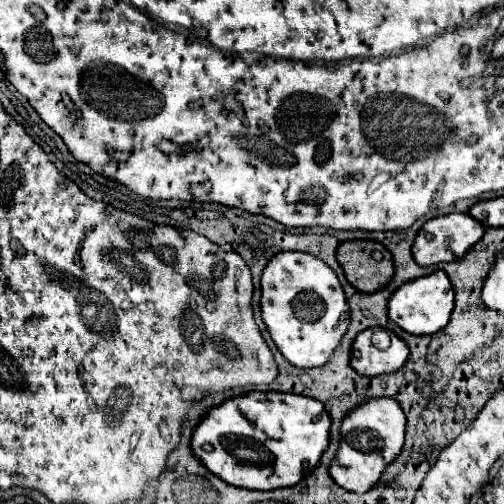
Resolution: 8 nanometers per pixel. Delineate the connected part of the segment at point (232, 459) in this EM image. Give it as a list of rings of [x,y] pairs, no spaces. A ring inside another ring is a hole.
[[[250,391],[208,411],[192,435],[194,455],[234,487],[274,491],[294,487],[320,463],[330,443],[330,415],[318,399],[296,393]]]

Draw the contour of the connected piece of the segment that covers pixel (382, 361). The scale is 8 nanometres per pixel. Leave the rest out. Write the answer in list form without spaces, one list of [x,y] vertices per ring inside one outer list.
[[[366,329],[362,331],[354,345],[352,345],[352,357],[350,357],[350,365],[366,377],[376,377],[376,375],[386,375],[392,371],[398,371],[400,367],[404,367],[404,363],[408,361],[410,349],[408,345],[396,337],[394,333],[390,333],[392,343],[388,349],[380,351],[372,345],[372,335],[376,329]]]

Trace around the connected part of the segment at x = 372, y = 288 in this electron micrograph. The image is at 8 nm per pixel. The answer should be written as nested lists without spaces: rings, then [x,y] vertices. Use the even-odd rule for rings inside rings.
[[[344,241],[338,249],[338,263],[346,279],[362,293],[380,291],[394,275],[392,253],[378,241]]]

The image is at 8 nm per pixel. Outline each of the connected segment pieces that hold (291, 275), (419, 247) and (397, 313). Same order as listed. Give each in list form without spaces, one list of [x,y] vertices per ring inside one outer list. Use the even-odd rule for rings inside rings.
[[[278,253],[262,273],[262,319],[278,351],[296,367],[324,367],[340,347],[350,323],[350,307],[340,281],[326,263],[310,253]]]
[[[450,213],[444,217],[430,219],[422,225],[422,229],[414,241],[412,253],[414,253],[416,263],[422,267],[450,263],[452,259],[464,257],[468,253],[468,247],[472,247],[472,243],[478,243],[482,237],[484,237],[484,225],[480,221],[472,219],[472,215],[466,215],[466,213]],[[428,235],[434,235],[434,239],[428,241]]]
[[[438,269],[430,275],[418,277],[410,283],[404,283],[388,301],[388,315],[390,319],[404,329],[406,333],[412,335],[432,335],[440,329],[444,329],[450,321],[454,309],[454,291],[452,291],[452,283],[446,275],[446,271]]]

